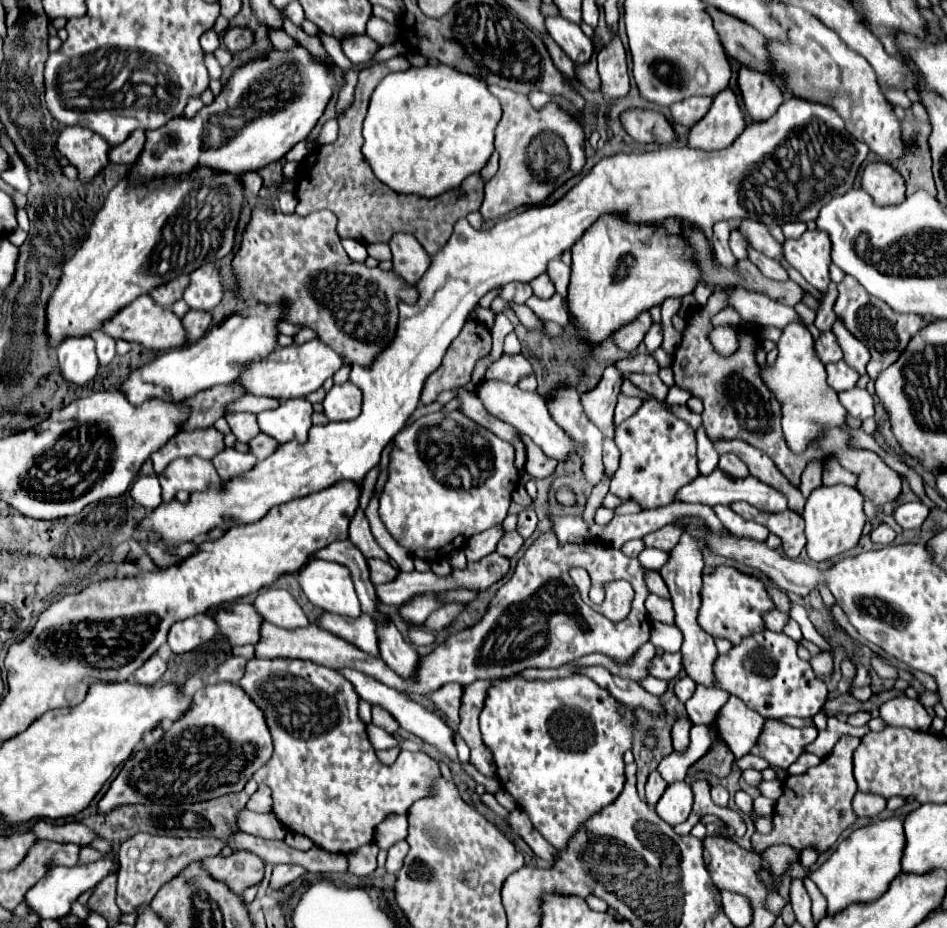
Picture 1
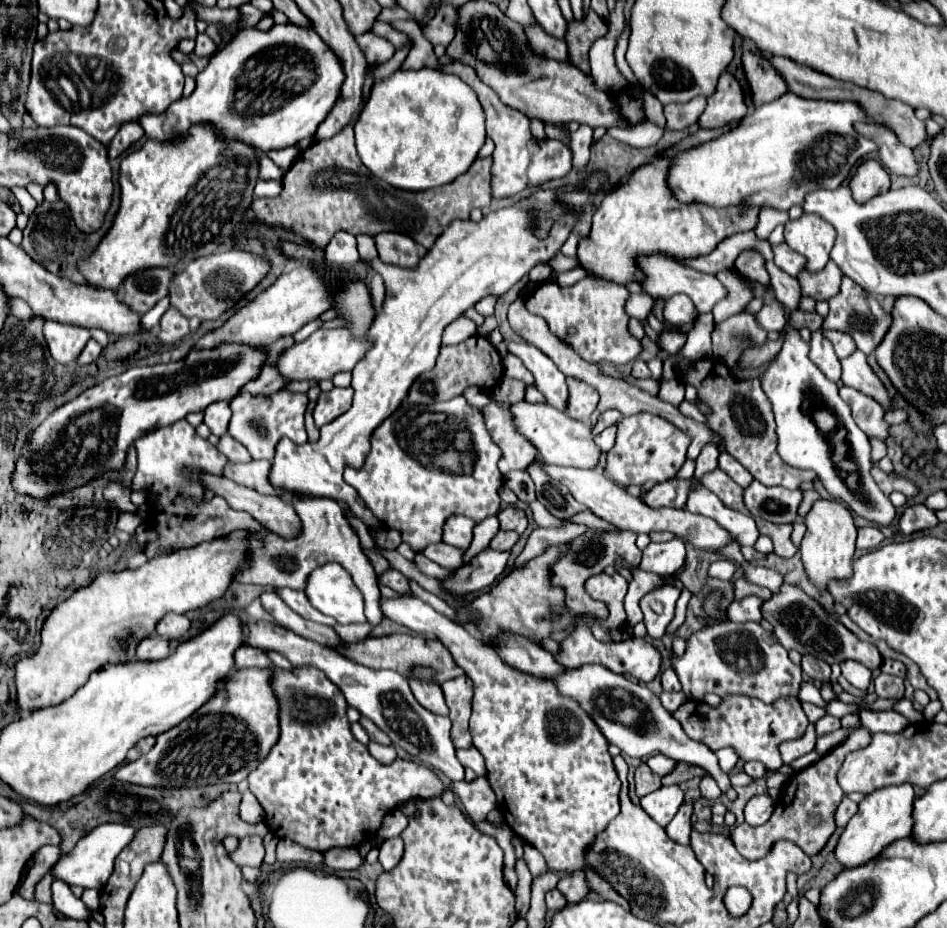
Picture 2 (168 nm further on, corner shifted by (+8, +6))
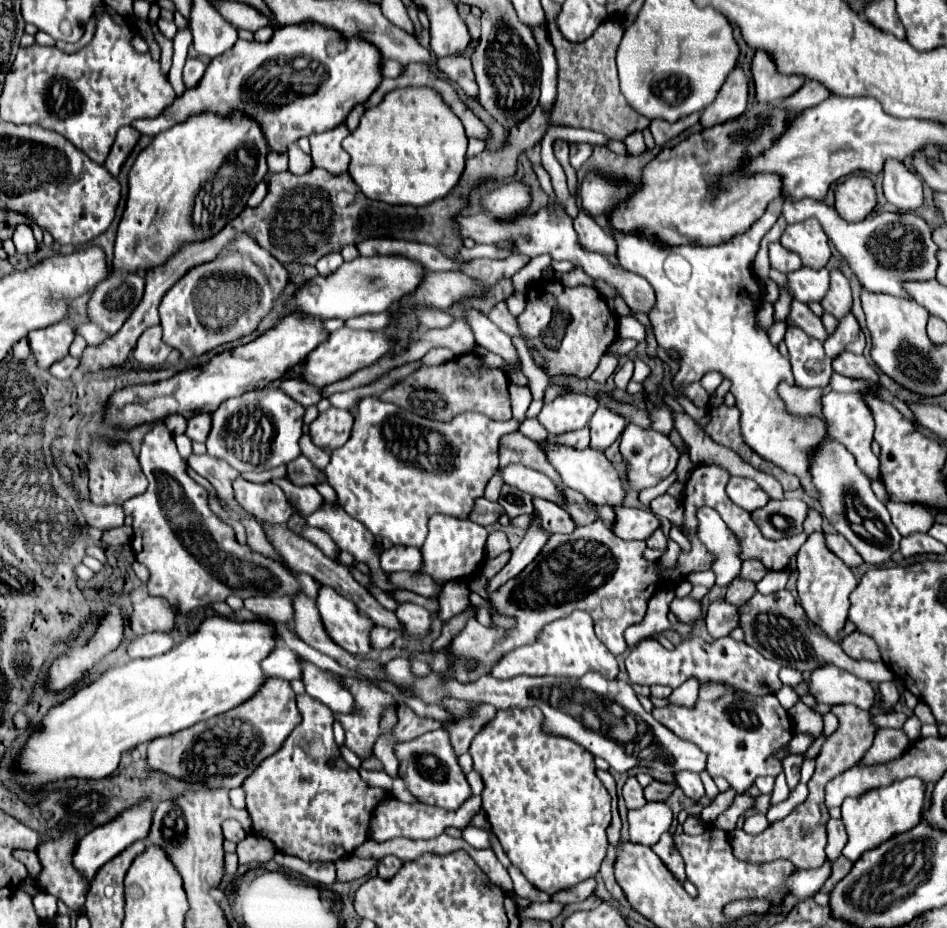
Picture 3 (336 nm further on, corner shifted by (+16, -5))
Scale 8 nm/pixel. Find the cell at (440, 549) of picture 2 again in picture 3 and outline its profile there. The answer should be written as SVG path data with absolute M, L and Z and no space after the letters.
M392 546L380 552L380 564L386 572L416 572L416 568L420 568L420 550L410 546Z

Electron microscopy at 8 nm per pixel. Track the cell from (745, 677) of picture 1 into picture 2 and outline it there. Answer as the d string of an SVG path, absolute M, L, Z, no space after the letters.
M724 621L720 625L708 625L694 633L686 643L682 657L672 657L672 667L678 673L684 695L694 701L702 701L706 693L748 695L764 703L776 703L782 697L796 697L802 687L802 667L788 659L788 651L778 637L760 623L734 623Z

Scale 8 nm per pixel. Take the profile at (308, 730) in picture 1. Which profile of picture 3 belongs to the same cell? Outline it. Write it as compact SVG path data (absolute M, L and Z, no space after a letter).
M308 694L298 696L298 708L302 714L302 724L294 728L286 744L276 754L266 758L248 776L248 780L244 780L242 788L246 792L246 810L254 822L254 832L268 836L280 852L298 856L306 862L336 862L352 854L368 838L370 814L376 804L386 798L386 792L364 784L364 780L358 776L358 770L350 768L340 756L340 750L332 736L334 714L330 708L324 708L324 704L312 700L312 696Z

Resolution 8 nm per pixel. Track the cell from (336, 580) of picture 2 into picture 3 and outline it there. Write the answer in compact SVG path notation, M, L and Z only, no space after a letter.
M322 586L316 602L324 628L328 628L328 634L336 644L354 656L368 656L372 652L370 630L374 628L374 622L360 614L352 600L340 596L334 588Z

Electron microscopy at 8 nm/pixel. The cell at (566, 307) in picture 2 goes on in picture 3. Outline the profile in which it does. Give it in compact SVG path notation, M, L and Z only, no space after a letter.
M538 282L526 294L526 310L518 316L518 328L544 364L550 378L588 378L606 348L616 340L616 316L610 312L604 296L592 286L568 288L562 282Z

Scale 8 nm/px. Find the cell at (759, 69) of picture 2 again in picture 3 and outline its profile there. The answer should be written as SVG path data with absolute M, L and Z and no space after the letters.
M766 50L756 52L752 60L752 78L756 84L756 100L764 104L792 96L792 92L800 90L802 84L806 82L804 76L780 74L776 62Z

